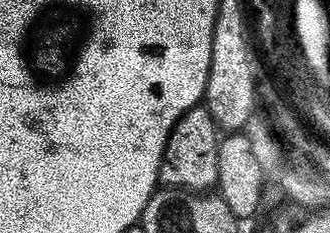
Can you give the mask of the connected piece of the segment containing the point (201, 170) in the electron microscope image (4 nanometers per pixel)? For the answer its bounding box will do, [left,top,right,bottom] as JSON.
[159,105,219,193]

